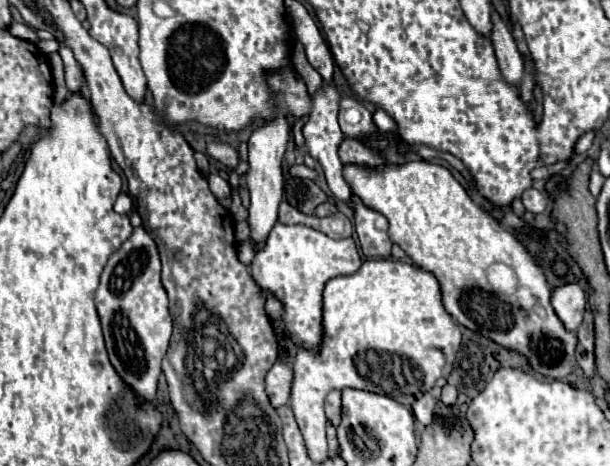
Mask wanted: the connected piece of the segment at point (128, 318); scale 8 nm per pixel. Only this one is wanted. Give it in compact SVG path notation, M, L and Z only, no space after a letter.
M136 227L132 237L110 255L100 277L100 287L96 289L96 309L102 321L110 363L138 399L148 403L156 397L162 357L172 335L172 317L168 313L166 291L160 283L160 269L156 241L144 227Z

